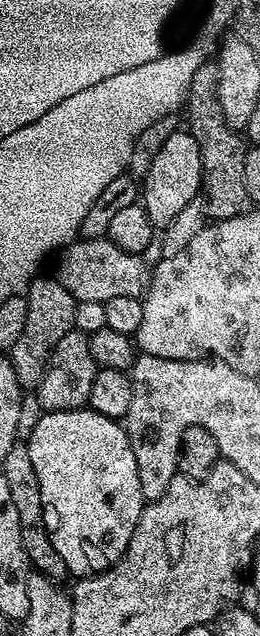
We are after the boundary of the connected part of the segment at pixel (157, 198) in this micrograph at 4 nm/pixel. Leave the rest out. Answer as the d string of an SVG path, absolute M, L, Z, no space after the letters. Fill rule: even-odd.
M187 129L174 131L170 137L167 137L166 141L163 141L162 149L155 154L153 161L150 162L148 175L142 180L142 206L146 209L153 228L168 227L170 221L174 221L174 217L178 217L178 213L182 213L182 208L190 205L190 201L201 194L203 178L202 157L200 156L198 141L194 141L191 131Z

